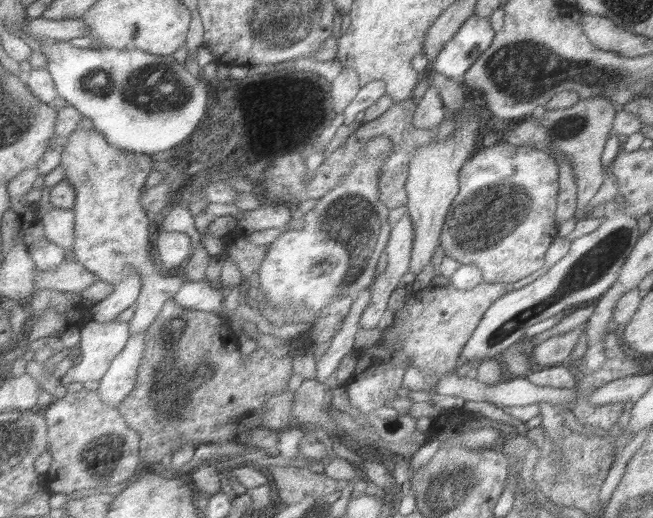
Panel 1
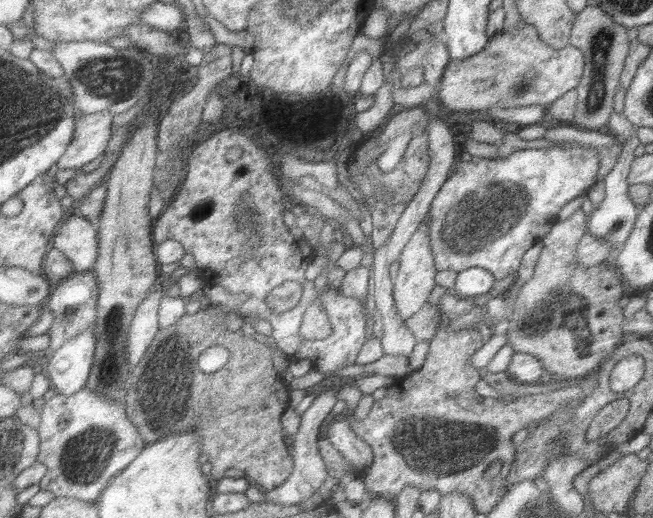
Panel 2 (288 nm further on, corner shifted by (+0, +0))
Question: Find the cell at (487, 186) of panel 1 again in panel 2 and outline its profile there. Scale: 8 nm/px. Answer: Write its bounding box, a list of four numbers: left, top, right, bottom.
[429,144,601,280]

